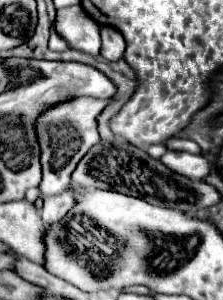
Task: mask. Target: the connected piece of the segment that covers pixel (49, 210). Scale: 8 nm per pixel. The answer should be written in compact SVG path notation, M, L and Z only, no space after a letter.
M64 190L60 196L50 196L48 200L44 200L44 208L42 208L42 220L46 226L52 226L54 222L60 222L60 218L72 208L74 198L72 198L72 190Z

